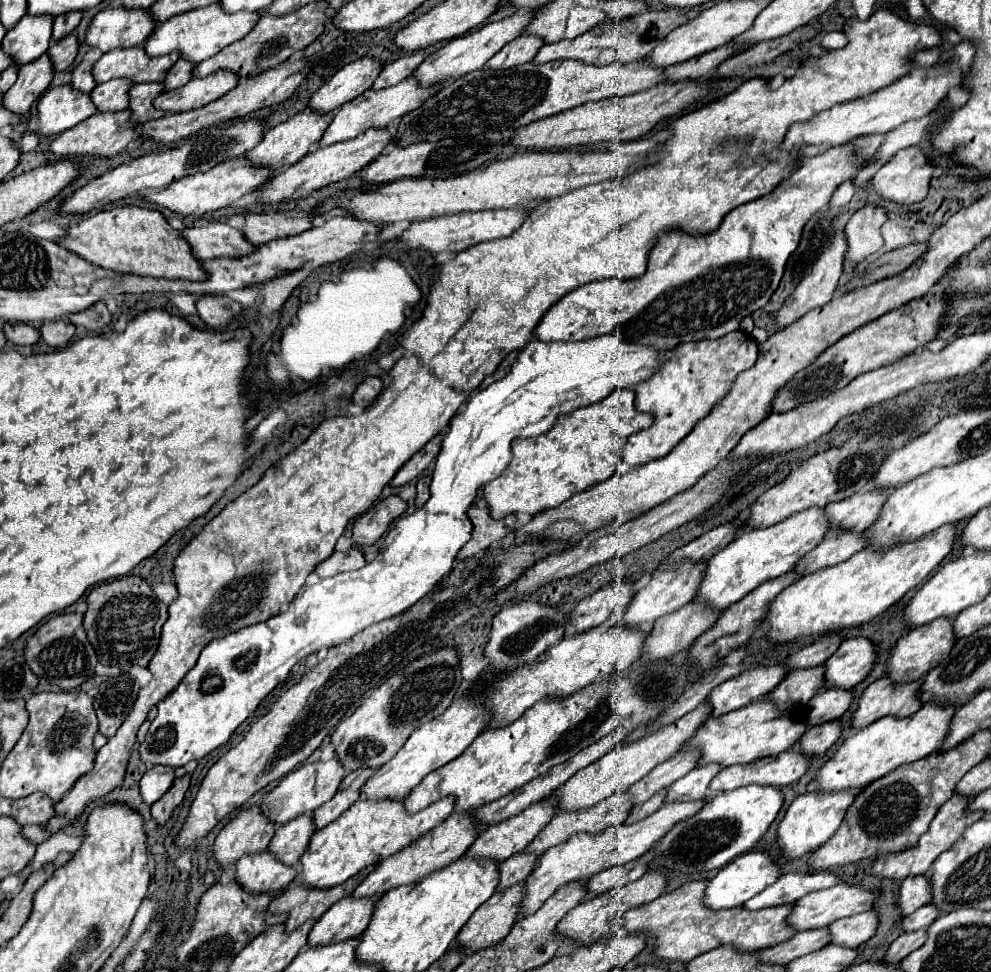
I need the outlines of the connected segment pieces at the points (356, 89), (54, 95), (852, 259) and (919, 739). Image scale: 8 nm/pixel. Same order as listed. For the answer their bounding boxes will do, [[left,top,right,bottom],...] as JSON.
[[310,58,382,112],[38,84,98,134],[844,206,886,274],[816,704,956,792]]

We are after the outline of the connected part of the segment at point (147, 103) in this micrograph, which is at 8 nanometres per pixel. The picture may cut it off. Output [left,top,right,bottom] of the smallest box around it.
[130,82,166,122]

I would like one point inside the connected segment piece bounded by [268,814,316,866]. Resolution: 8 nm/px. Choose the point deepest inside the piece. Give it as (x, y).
(291, 840)

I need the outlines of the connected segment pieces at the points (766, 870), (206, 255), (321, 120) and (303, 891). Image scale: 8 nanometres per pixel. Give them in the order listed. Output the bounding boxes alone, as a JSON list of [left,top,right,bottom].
[[706,852,782,910],[180,222,254,260],[246,112,332,170],[270,874,362,932]]

